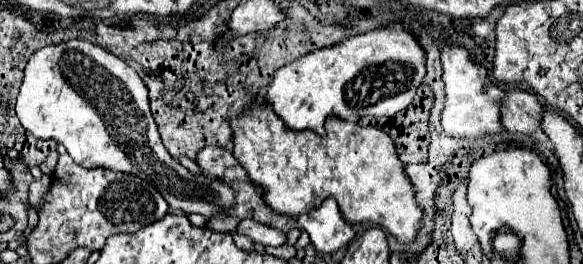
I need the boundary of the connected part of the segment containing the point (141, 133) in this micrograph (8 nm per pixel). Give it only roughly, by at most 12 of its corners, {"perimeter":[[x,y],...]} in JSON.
{"perimeter":[[86,39],[36,51],[16,115],[180,213],[236,205],[162,145],[138,73]]}

